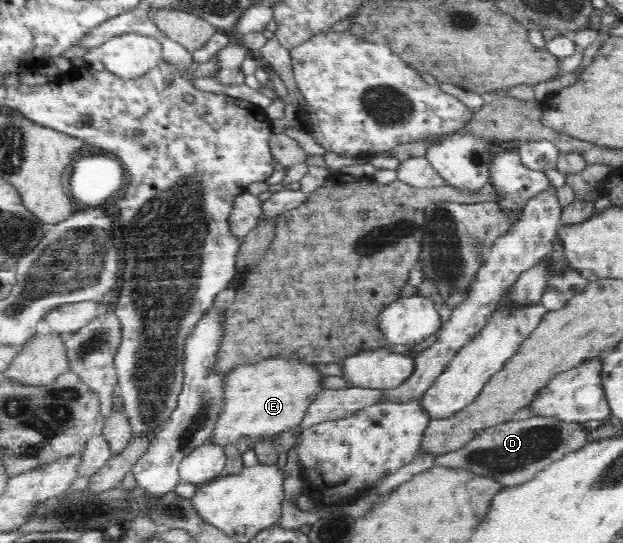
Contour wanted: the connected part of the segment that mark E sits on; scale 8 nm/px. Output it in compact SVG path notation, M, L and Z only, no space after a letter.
M278 357L234 368L224 378L224 405L215 422L211 443L224 447L235 444L243 436L251 437L257 443L297 428L304 420L309 405L325 389L320 383L324 376L317 372L316 365Z

